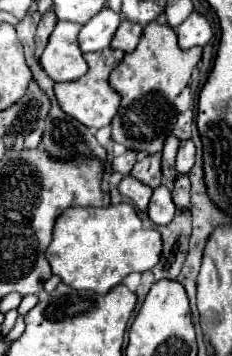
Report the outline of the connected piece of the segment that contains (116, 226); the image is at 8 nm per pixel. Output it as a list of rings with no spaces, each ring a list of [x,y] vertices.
[[[131,204],[107,208],[73,206],[67,208],[53,228],[53,240],[45,252],[51,270],[63,284],[75,290],[91,290],[97,294],[109,292],[131,272],[151,270],[161,258],[161,234],[153,228],[143,228]]]

